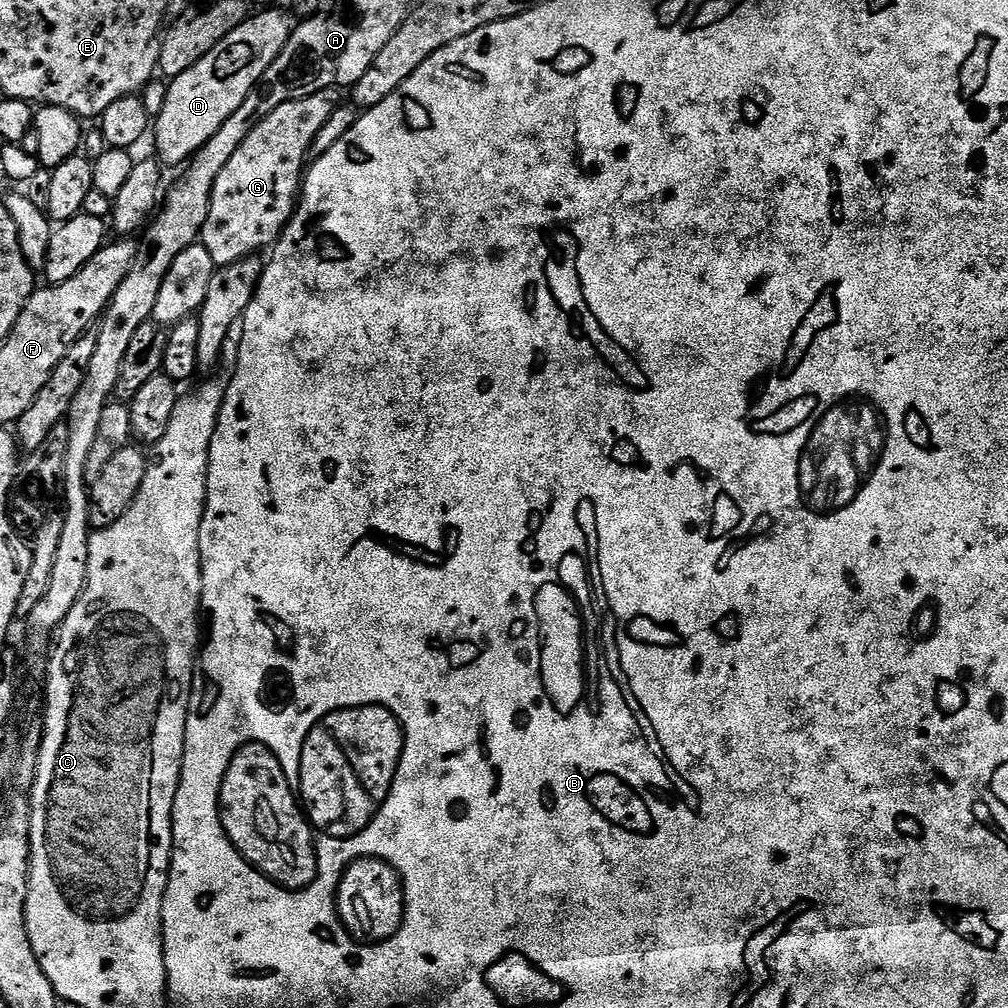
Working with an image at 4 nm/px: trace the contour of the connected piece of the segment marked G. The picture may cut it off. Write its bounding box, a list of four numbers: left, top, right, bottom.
[199,88,341,266]

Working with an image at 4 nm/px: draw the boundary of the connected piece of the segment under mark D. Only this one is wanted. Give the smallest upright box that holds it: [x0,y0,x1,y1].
[152,10,294,165]

